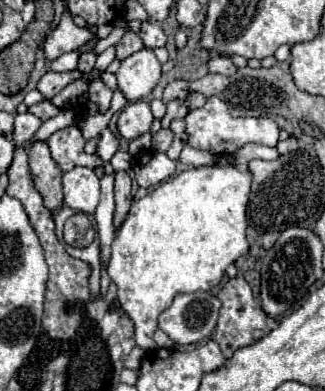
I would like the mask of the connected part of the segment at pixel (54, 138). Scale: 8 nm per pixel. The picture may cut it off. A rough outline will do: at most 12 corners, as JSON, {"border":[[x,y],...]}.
{"border":[[78,126],[46,140],[52,160],[68,172],[76,166],[100,168],[104,160],[84,152]]}

